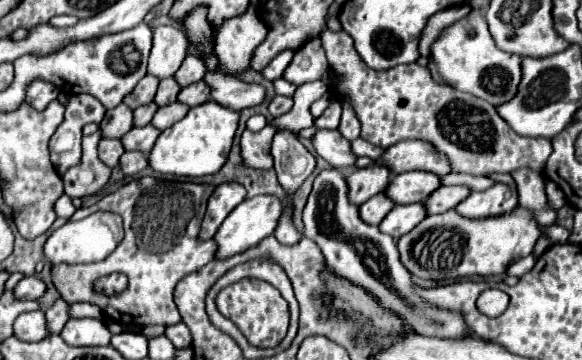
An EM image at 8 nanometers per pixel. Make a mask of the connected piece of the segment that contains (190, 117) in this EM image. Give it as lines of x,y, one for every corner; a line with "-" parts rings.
208,100
196,108
192,108
180,122
170,126
160,134
156,140
156,146
152,148
148,160
150,168
162,174
174,174
174,176
206,176
216,174
230,152
234,134
238,130
238,118
240,112
224,108
222,104
216,104
214,100

